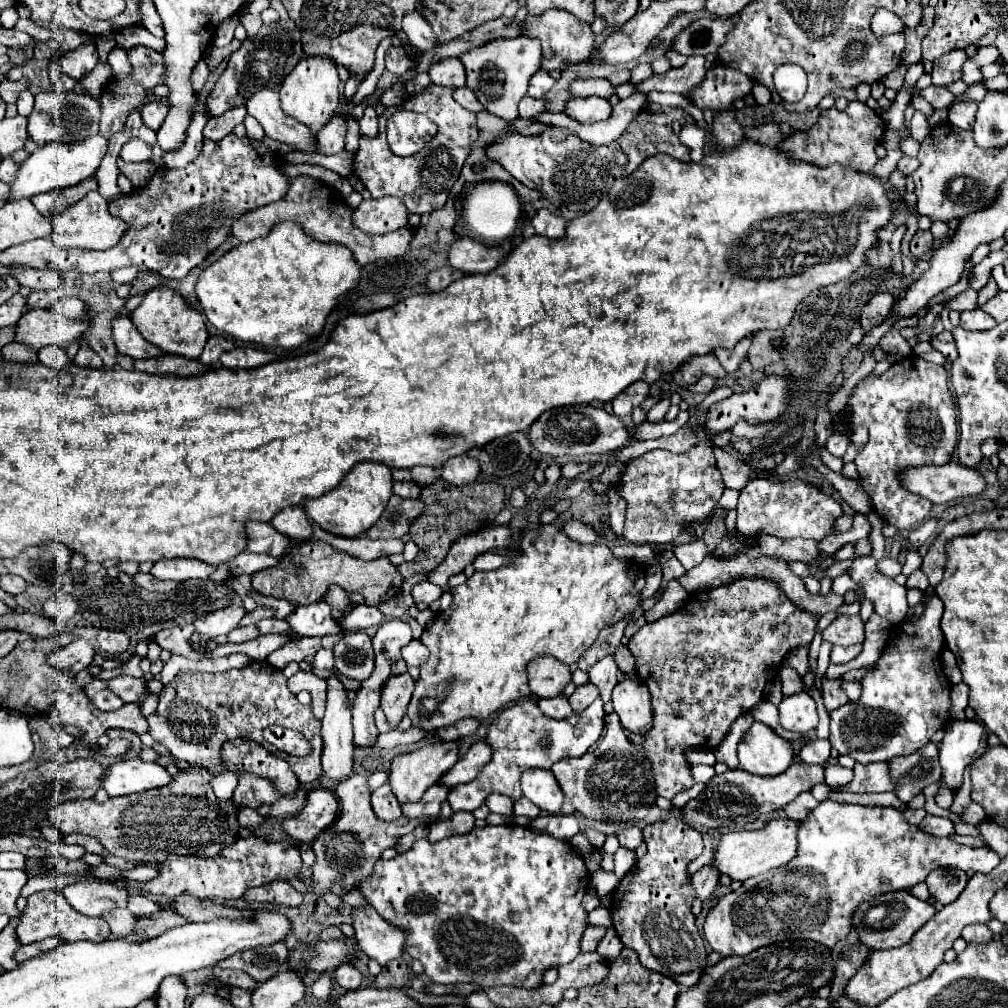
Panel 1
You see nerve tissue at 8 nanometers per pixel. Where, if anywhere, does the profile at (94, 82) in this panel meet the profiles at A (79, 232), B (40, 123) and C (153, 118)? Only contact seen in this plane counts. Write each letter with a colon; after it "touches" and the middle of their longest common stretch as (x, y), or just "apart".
A: apart
B: touches (91, 95)
C: apart

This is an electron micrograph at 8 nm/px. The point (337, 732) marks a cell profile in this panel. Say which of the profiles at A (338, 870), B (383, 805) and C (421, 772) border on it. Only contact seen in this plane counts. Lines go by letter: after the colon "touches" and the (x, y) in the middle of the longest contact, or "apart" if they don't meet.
A: touches (344, 777)
B: apart
C: apart

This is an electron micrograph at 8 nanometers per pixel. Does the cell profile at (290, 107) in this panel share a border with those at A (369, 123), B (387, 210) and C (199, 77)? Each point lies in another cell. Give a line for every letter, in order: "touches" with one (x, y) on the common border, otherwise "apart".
A: apart
B: apart
C: apart

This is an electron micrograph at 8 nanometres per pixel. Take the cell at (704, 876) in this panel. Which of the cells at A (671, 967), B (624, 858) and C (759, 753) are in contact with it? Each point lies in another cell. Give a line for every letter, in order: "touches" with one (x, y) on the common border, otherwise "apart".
A: touches (693, 886)
B: apart
C: apart

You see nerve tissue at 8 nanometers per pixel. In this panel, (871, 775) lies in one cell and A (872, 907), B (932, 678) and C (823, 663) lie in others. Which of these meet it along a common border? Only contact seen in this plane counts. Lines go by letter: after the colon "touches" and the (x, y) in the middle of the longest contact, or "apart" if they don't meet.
A: apart
B: touches (871, 762)
C: apart

